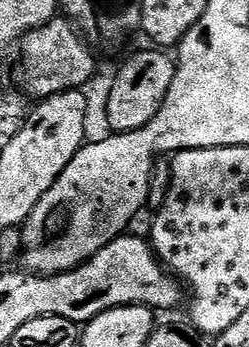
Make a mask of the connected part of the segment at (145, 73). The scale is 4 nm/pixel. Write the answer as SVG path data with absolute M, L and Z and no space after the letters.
M149 49L133 55L121 67L121 72L113 79L113 88L109 91L109 100L105 103L105 119L109 122L108 130L113 133L143 129L159 113L163 101L167 97L167 89L171 89L171 81L175 81L177 65L172 54L161 49Z

